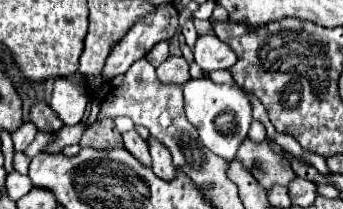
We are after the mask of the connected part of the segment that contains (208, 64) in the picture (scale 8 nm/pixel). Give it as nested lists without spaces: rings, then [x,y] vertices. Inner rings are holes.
[[[215,35],[197,37],[193,55],[203,71],[229,69],[237,61],[237,55],[233,53],[233,49],[227,43],[219,41]]]

